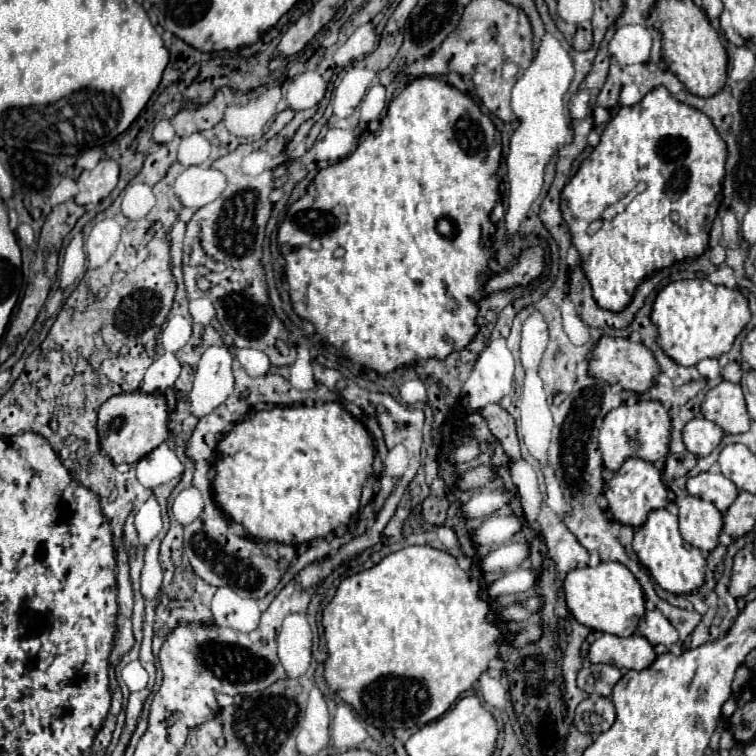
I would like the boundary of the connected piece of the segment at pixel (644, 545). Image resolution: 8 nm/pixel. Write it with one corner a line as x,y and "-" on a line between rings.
657,509
649,513
647,523
635,533
633,539
633,551
637,553
643,567
647,567
649,575
655,579
655,583
673,593
673,595
687,595
697,591
705,583
705,557
699,549
693,549
681,533
679,533
679,521
677,515
669,509

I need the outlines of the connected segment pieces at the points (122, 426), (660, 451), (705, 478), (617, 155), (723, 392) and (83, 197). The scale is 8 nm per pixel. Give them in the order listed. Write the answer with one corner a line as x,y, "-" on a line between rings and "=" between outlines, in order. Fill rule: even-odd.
143,391
115,395
101,405
97,431
99,431
101,451
109,455
115,465
135,463
169,437
167,399
161,393
143,393
=
639,401
635,405
623,405
609,411
599,429
599,451
603,465
609,471
619,471
625,459
637,457
649,463
663,463
671,443
671,417
659,401
=
707,471
697,477
689,477
687,491
693,497
701,497
703,501
713,503
721,513
727,513
727,509
739,495
739,489
719,471
=
655,87
643,97
641,103
633,107
621,107
617,111
617,115
605,127
601,143
581,163
575,177
565,185
561,193
563,219
569,225
573,245
581,255
581,267
593,287
593,297
601,309
619,313
633,301
637,287
655,271
671,267
683,259
699,259
709,249
711,223
721,205
725,161
727,145
719,137
709,117
695,107
675,101
665,87
-
641,181
647,183
647,189
635,195
623,213
611,221
605,221
603,229
599,229
597,235
587,235
589,223
599,219
609,205
629,195
=
721,381
705,395
701,409
705,419
717,423
725,433
749,431
751,419
749,419
739,383
=
103,159
91,171
83,171
77,179
79,193
75,197
77,205
97,205
103,201
119,181
119,163
113,159

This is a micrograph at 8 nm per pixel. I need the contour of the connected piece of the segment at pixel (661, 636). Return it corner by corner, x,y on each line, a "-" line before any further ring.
653,609
653,611
647,611
645,617
639,621
639,629
637,629
639,635
643,635
653,647
655,645
673,645
677,643
677,629
673,629
673,625
661,615
661,611

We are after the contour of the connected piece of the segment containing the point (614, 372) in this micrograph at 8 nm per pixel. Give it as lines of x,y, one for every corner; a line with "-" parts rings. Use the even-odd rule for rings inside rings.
601,337
593,349
593,359
589,361
589,373
593,373
593,377
597,379
619,383
625,391
645,393
657,385
657,375
661,373
661,369
653,351
647,349
643,343
631,343
629,339
619,337

